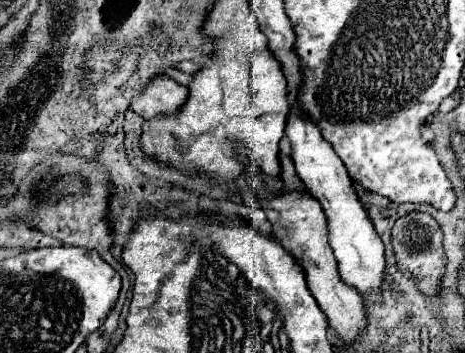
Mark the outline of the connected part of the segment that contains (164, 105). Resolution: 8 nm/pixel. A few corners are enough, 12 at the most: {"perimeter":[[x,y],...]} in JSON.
{"perimeter":[[155,77],[131,111],[145,119],[175,115],[189,97],[171,77]]}

